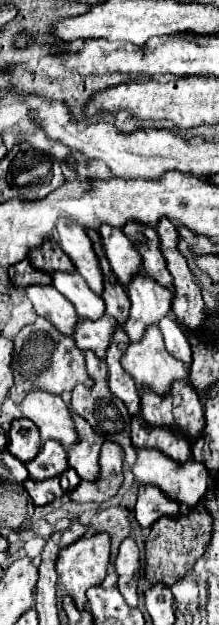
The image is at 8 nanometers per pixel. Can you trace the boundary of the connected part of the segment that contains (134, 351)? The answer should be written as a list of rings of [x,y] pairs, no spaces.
[[[151,325],[147,331],[145,331],[145,337],[141,339],[141,343],[131,343],[127,347],[127,351],[123,353],[123,359],[121,359],[121,365],[123,369],[135,379],[139,391],[141,389],[147,389],[147,391],[153,391],[161,397],[169,395],[171,391],[171,385],[175,381],[187,381],[189,379],[189,371],[187,367],[177,361],[175,357],[171,357],[165,349],[165,343],[163,343],[163,335],[161,331],[157,329],[157,325]]]

